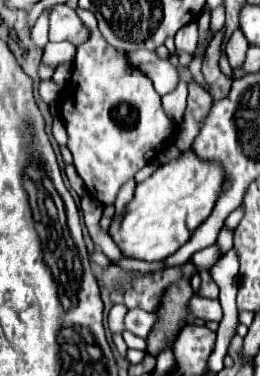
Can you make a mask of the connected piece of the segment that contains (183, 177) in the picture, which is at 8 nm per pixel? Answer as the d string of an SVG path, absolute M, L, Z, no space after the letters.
M192 150L178 160L160 166L148 180L136 186L134 198L120 216L112 218L108 234L124 258L158 262L174 254L190 234L210 216L224 184L224 170L218 162L204 162Z

